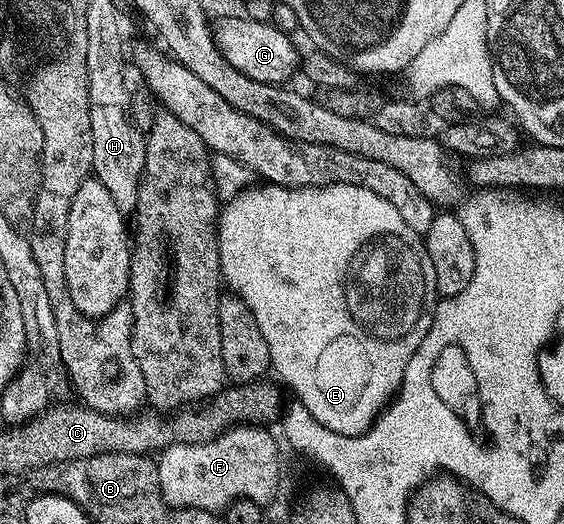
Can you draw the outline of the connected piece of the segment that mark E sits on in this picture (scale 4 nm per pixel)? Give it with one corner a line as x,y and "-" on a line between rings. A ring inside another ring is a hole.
263,183
231,195
230,200
221,205
218,214
216,231
218,234
218,257
222,278
231,293
237,294
252,310
252,318
256,318
256,326
260,326
260,334
264,334
264,342
268,342
270,366
273,375
278,375
287,389
295,392
297,403
302,404
330,431
346,436
360,436
373,426
375,420
397,395
402,385
404,370
408,370
408,362
412,362
412,354
424,342
428,330
432,326
434,311
440,299
436,286
436,270
432,270
432,258
426,253
425,239
412,230
400,218
400,210
392,206
392,202
384,202
380,194
372,194
372,190
364,190
362,186
347,184
330,184
324,188
282,188
279,184

